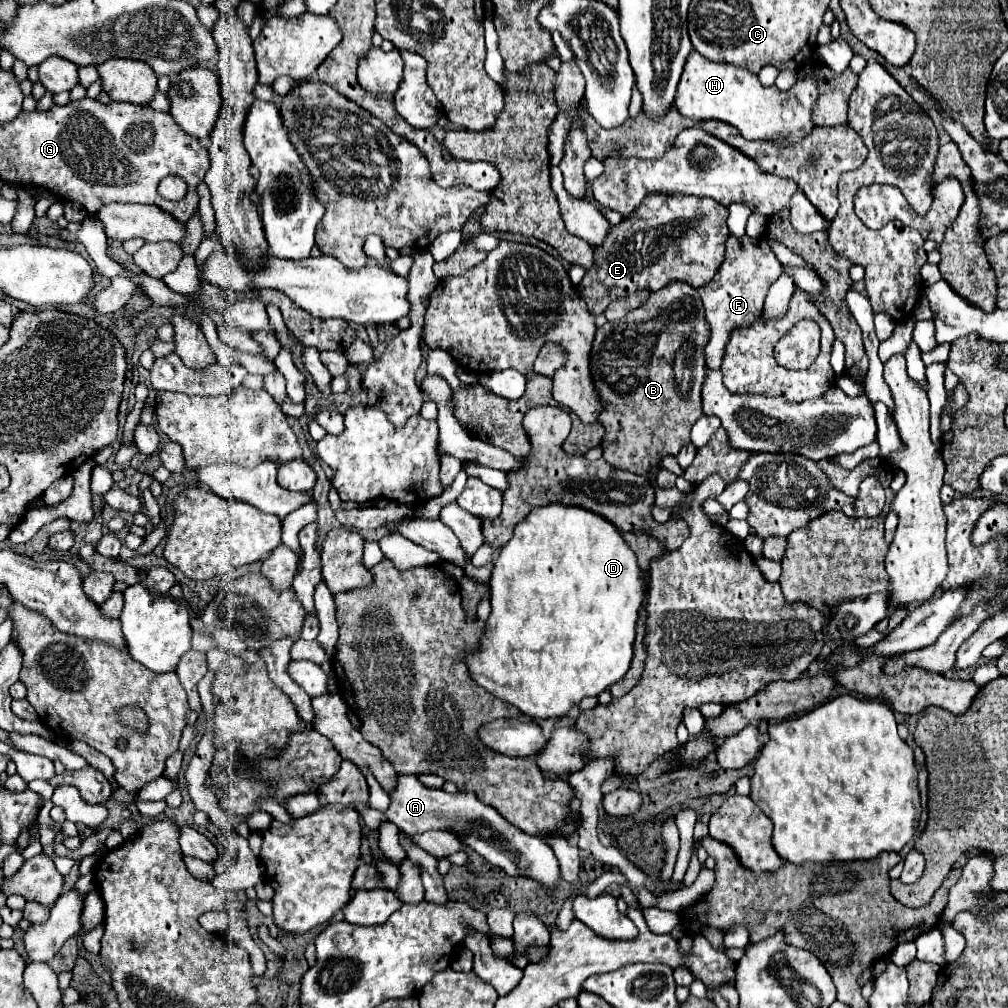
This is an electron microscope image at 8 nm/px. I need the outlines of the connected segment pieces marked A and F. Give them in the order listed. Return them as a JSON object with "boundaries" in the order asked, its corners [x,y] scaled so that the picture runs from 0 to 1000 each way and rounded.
{"boundaries":[[[[395,768],[393,780],[387,788],[387,800],[381,806],[371,804],[361,796],[355,796],[355,800],[349,800],[349,802],[355,804],[365,823],[375,823],[379,815],[393,817],[395,823],[401,827],[417,827],[423,823],[446,823],[454,829],[458,837],[466,839],[482,855],[498,861],[502,867],[530,871],[546,887],[552,885],[556,879],[556,859],[548,841],[542,837],[542,833],[538,829],[528,829],[508,819],[488,800],[480,800],[466,786],[444,788],[440,784],[419,780],[419,776],[415,776],[413,770]]],[[[738,232],[734,236],[724,234],[720,238],[720,256],[714,268],[700,284],[692,288],[698,300],[700,319],[704,321],[706,327],[704,339],[700,341],[700,363],[704,367],[712,367],[716,363],[716,351],[720,339],[724,337],[724,331],[736,323],[746,323],[752,317],[762,286],[774,276],[774,272],[776,272],[776,262],[764,248],[760,234],[744,236]]]]}

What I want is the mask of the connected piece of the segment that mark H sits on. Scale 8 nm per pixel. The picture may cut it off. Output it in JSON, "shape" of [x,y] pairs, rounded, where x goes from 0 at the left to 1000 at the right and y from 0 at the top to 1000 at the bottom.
{"shape":[[[685,52],[669,103],[671,109],[685,119],[714,119],[732,127],[740,139],[760,139],[770,145],[780,145],[796,141],[796,137],[808,127],[806,107],[810,99],[812,83],[808,63],[798,65],[792,71],[792,79],[782,91],[774,91],[770,85],[756,85],[752,75],[738,67],[704,62],[696,54]]]}

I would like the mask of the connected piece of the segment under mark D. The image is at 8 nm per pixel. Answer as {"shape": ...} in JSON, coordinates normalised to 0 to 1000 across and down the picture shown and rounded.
{"shape":[[[532,502],[510,524],[510,532],[496,544],[486,571],[488,607],[482,615],[474,645],[462,651],[466,673],[490,690],[506,696],[518,708],[542,714],[556,712],[581,690],[593,690],[625,663],[633,605],[643,579],[635,573],[631,550],[617,536],[611,522],[573,502]]]}

